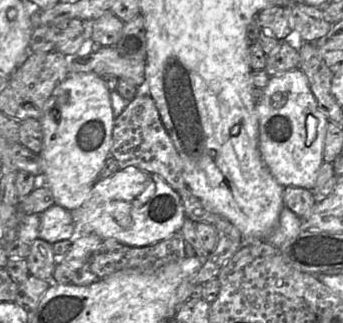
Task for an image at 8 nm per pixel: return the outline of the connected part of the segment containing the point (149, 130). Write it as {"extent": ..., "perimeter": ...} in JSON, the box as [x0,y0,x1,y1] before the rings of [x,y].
{"extent":[110,79,187,191],"perimeter":[[[146,79],[143,85],[137,87],[137,96],[128,102],[123,112],[114,120],[110,156],[118,162],[120,169],[133,166],[157,174],[175,191],[187,187],[182,160],[147,92]]]}

